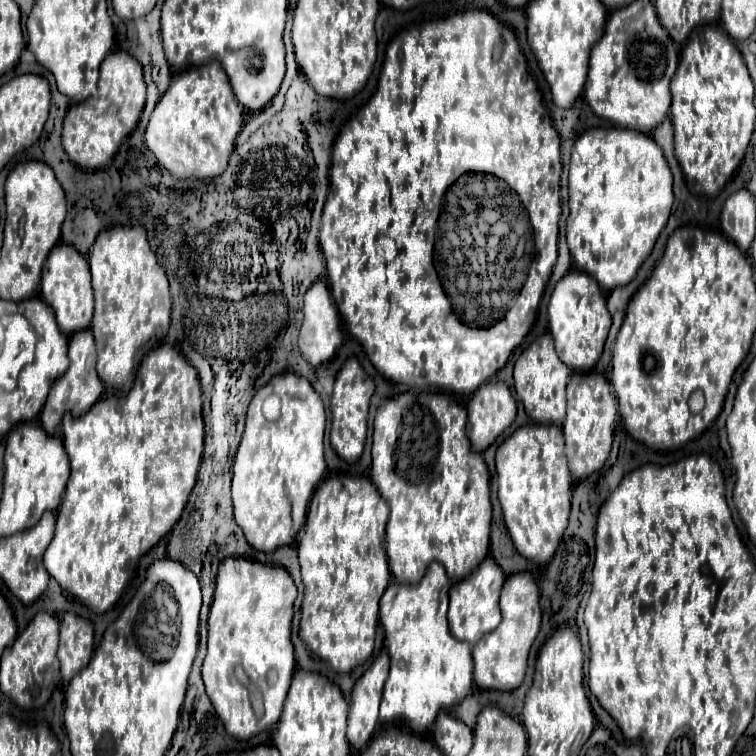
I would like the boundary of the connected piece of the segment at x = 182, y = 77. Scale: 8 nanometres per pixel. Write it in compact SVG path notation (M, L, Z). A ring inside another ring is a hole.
M220 64L194 66L176 74L158 100L146 128L146 146L176 178L216 178L224 172L244 124L244 108L236 100Z

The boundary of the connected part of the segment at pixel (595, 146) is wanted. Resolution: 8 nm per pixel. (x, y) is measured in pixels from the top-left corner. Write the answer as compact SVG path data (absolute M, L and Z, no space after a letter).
M588 130L572 148L568 188L568 248L574 266L594 276L602 290L628 284L652 252L674 202L672 172L662 148L638 130Z

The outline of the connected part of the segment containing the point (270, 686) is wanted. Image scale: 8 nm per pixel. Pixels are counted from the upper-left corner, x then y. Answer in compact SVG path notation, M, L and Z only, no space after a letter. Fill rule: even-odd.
M228 558L218 568L216 592L208 620L208 652L202 664L202 676L206 684L206 694L232 738L248 740L276 724L282 714L282 704L286 700L286 692L290 688L290 680L296 668L292 644L294 600L296 584L284 566L262 564L246 558ZM238 666L242 666L248 684L244 684L244 680L236 676Z

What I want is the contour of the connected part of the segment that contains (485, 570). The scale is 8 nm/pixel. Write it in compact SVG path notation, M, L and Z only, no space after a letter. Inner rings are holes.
M486 556L474 572L470 572L464 580L456 582L450 588L450 608L448 608L448 624L452 628L452 634L458 640L464 640L468 644L476 644L486 632L492 632L500 624L500 612L498 612L498 598L500 588L504 584L504 572L494 562L494 558Z

